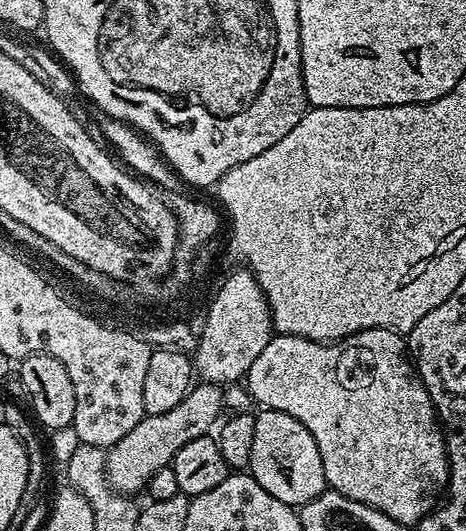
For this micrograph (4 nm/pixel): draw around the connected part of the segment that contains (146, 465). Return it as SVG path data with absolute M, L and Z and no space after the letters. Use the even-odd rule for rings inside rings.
M191 385L184 400L172 412L147 414L124 440L106 450L106 481L119 494L134 496L137 490L145 491L153 474L169 467L184 444L211 433L210 425L219 421L218 413L222 414L223 410L223 391L217 385Z

